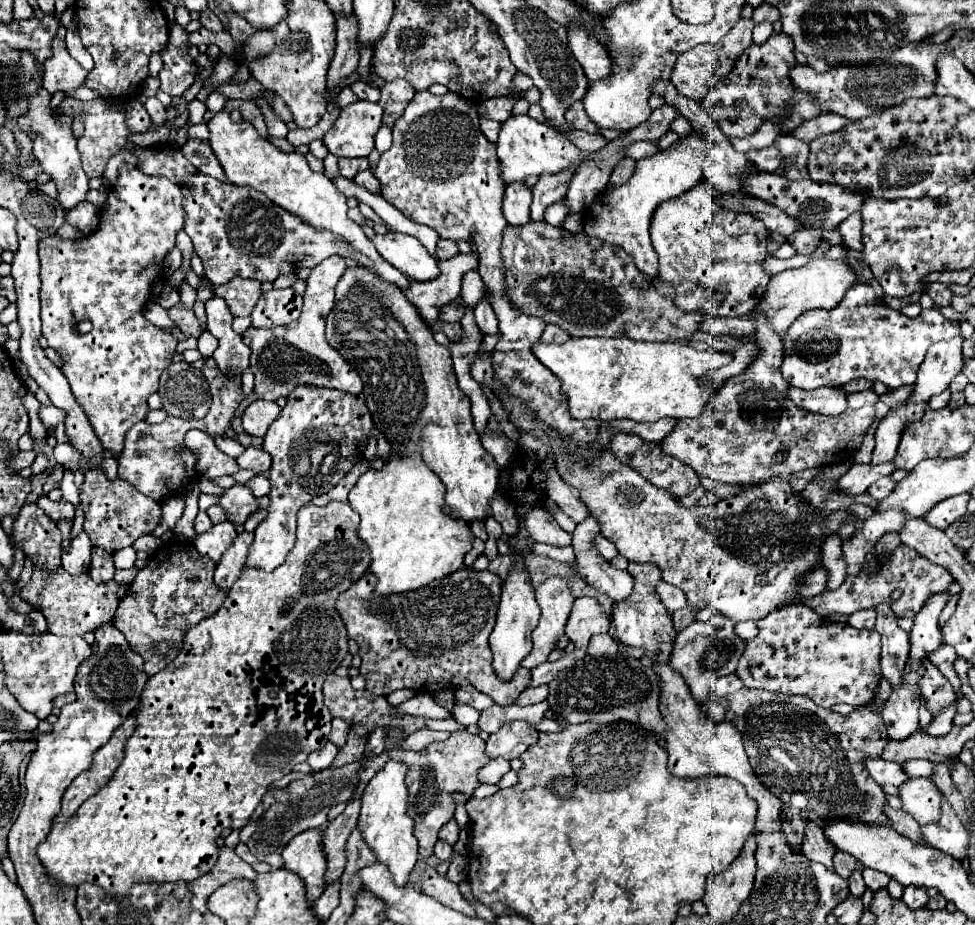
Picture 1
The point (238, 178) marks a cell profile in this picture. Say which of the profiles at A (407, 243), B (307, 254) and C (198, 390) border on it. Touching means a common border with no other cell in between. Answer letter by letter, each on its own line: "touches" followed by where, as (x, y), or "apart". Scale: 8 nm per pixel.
A: touches (387, 261)
B: touches (297, 216)
C: apart

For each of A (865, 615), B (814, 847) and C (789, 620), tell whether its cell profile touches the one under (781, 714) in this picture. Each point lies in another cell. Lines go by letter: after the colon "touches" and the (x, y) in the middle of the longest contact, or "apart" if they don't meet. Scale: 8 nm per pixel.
A: apart
B: touches (804, 830)
C: touches (788, 694)

